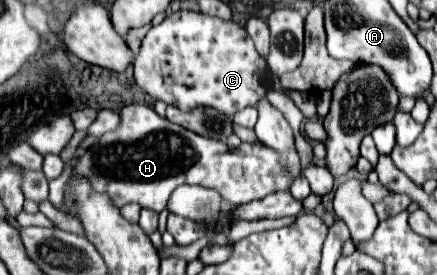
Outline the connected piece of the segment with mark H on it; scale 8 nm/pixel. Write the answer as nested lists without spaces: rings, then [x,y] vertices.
[[[145,104],[125,106],[121,110],[121,124],[95,140],[95,154],[91,146],[81,158],[77,158],[73,176],[87,178],[91,188],[95,192],[105,192],[117,208],[135,202],[141,208],[155,212],[167,208],[171,192],[181,184],[215,188],[223,200],[239,206],[265,198],[277,190],[289,190],[291,184],[279,166],[275,150],[263,144],[245,144],[231,152],[227,144],[207,140],[179,124],[171,124]]]

